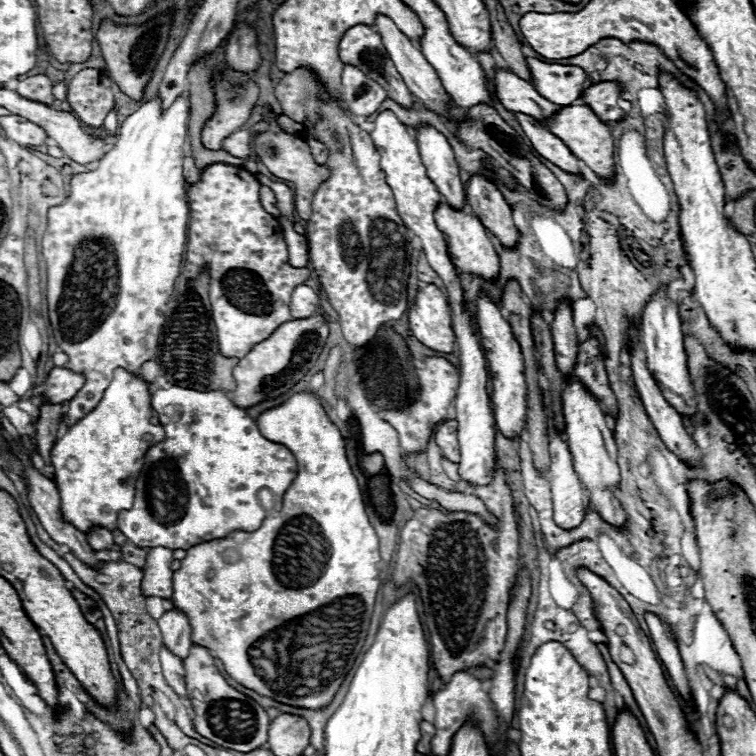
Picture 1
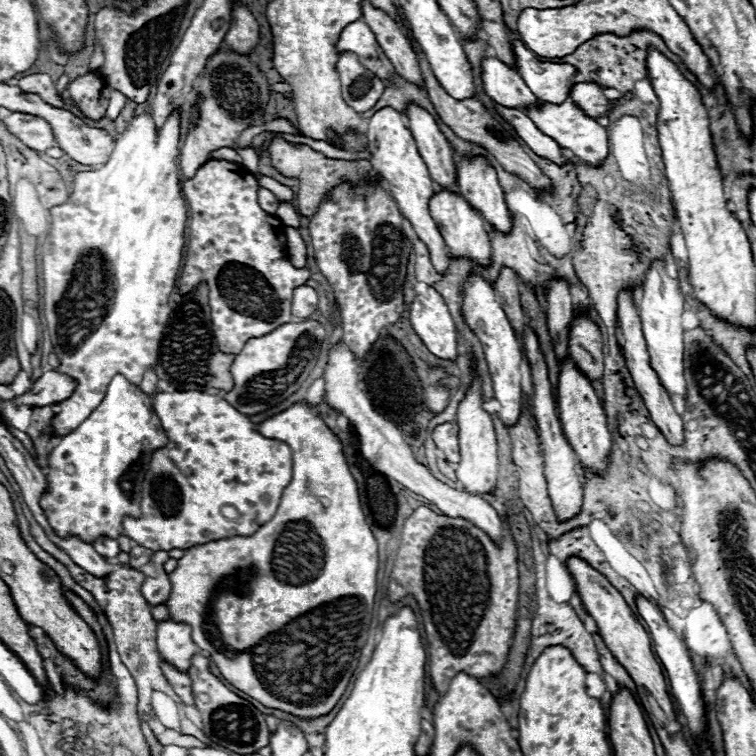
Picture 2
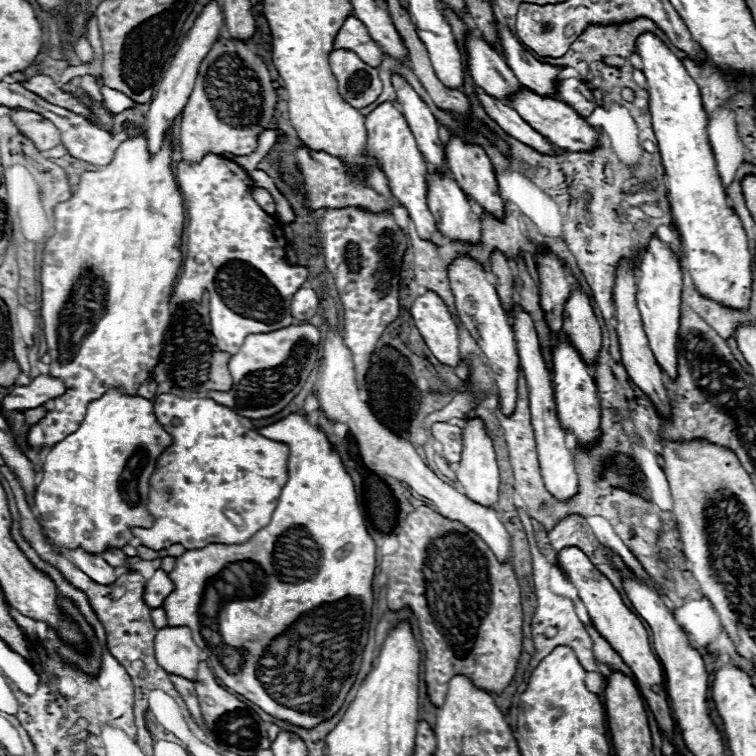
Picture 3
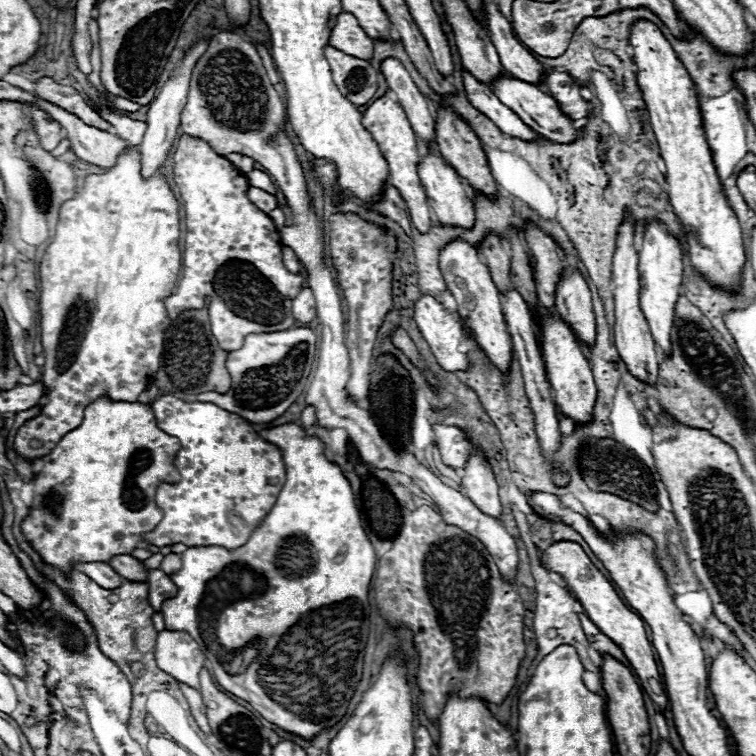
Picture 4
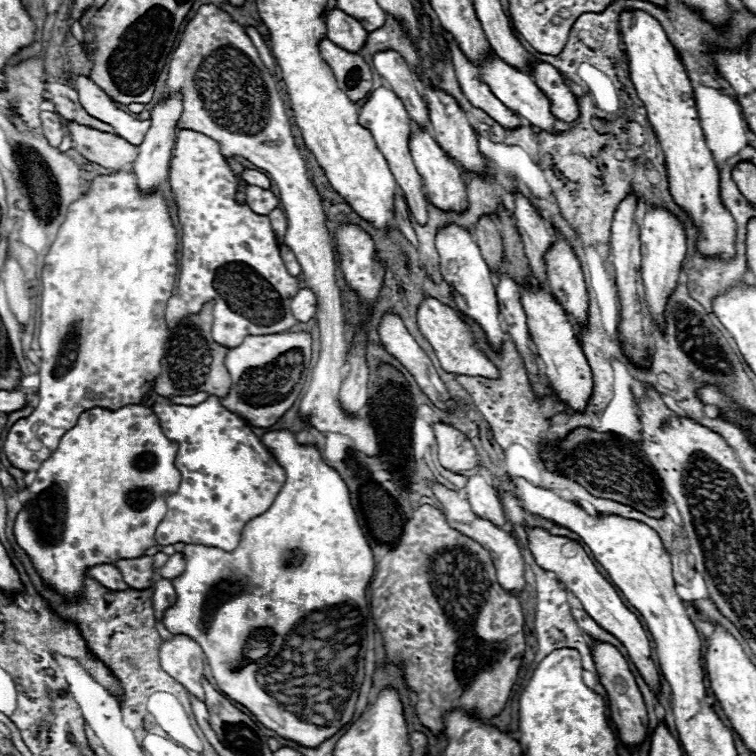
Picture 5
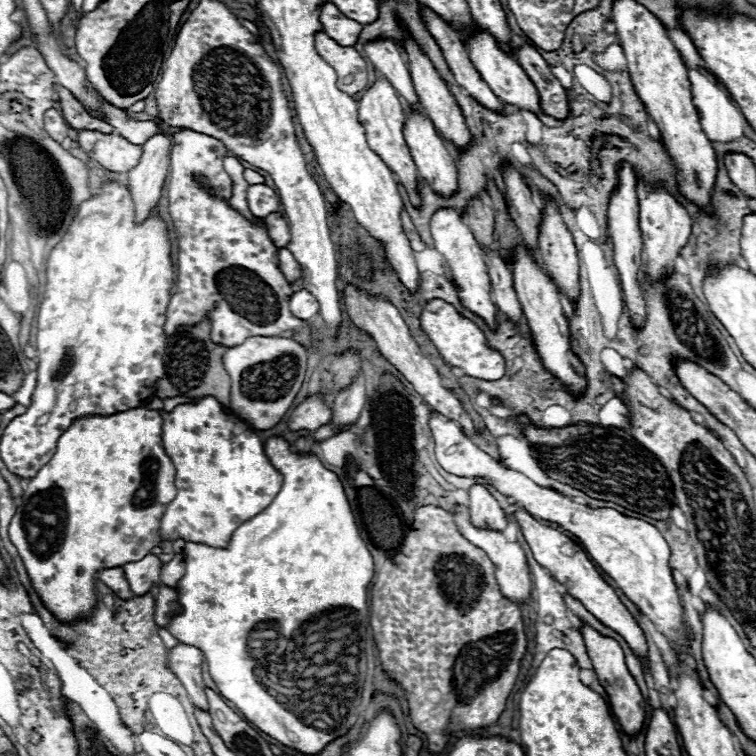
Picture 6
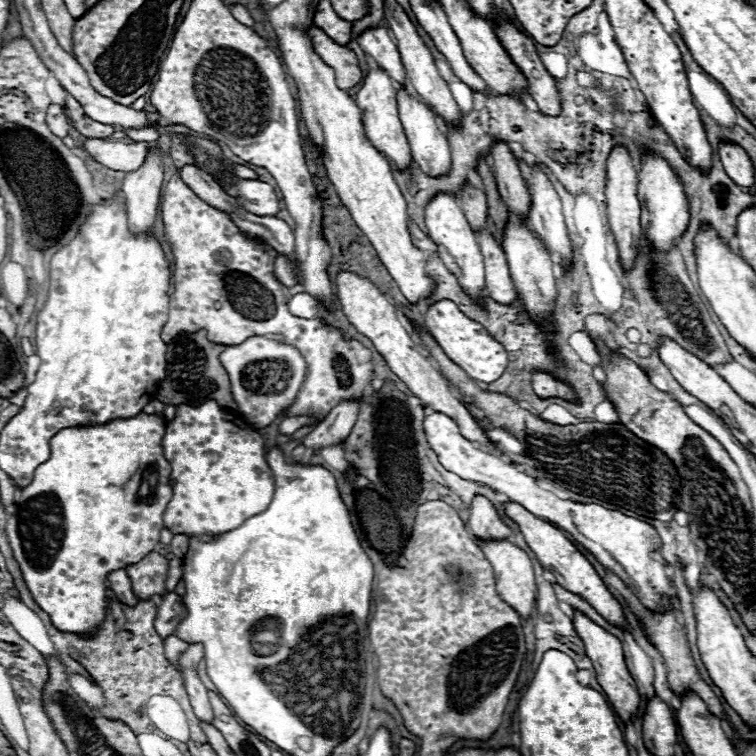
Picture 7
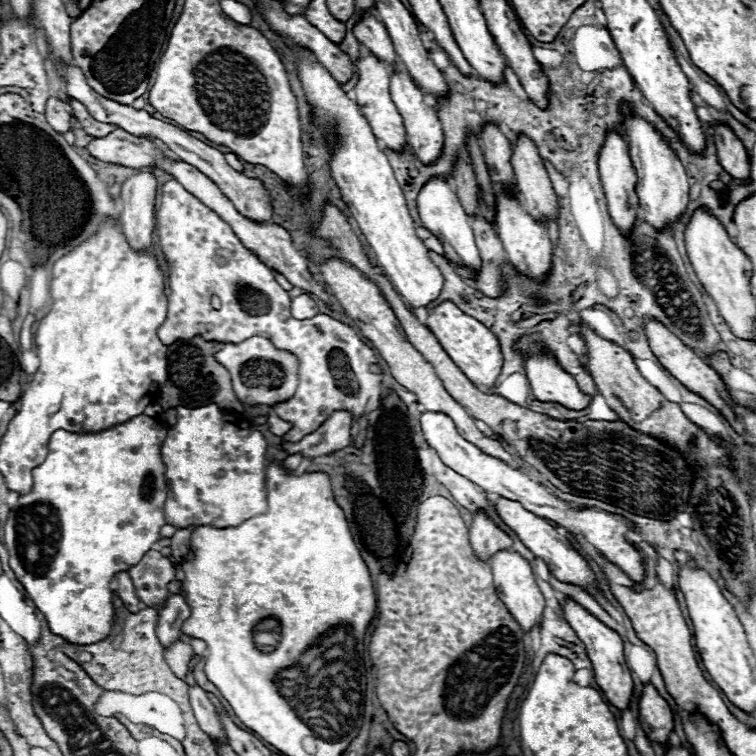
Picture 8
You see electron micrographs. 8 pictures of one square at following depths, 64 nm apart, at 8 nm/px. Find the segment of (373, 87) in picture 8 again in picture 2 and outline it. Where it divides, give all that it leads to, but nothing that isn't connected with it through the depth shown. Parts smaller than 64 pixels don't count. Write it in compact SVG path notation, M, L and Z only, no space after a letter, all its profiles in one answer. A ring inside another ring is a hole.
M390 106L378 110L378 112L370 118L368 130L366 130L366 134L364 134L364 136L366 136L366 148L364 151L358 153L337 149L327 142L312 140L302 135L294 136L286 133L279 135L288 135L288 142L306 144L312 149L322 152L328 158L370 160L372 166L374 166L374 168L382 174L382 178L386 180L392 198L398 202L398 206L402 208L404 216L410 220L410 224L412 224L412 228L416 230L418 238L428 246L434 268L440 270L440 272L446 270L446 266L448 266L446 244L444 244L444 240L442 240L442 236L440 236L440 230L438 230L436 222L434 222L432 216L430 216L430 210L428 210L428 200L430 200L430 196L434 194L432 180L430 180L430 174L428 174L428 168L426 168L422 156L418 154L414 136L412 136L412 132L410 132L410 128L406 126L406 118L404 118L400 112L396 112L396 110L390 108Z

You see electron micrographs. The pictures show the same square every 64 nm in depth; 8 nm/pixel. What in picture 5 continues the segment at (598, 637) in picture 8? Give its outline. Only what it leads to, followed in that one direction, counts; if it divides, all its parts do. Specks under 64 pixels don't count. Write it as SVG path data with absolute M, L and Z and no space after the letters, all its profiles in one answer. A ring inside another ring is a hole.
M592 640L592 660L596 664L600 684L606 688L610 718L616 726L620 742L624 742L628 748L638 746L640 742L644 742L644 738L648 734L648 714L646 714L646 704L644 704L642 694L638 690L638 684L636 684L636 680L628 668L626 658L618 652L616 646L612 646L608 642Z

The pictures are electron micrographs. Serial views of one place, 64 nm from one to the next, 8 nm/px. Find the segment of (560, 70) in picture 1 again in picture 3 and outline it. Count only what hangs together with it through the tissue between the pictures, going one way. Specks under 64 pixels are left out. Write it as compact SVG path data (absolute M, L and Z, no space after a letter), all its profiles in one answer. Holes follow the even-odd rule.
M496 22L498 40L502 46L502 56L510 70L514 70L514 76L530 90L542 94L542 96L554 96L554 82L558 78L558 66L542 64L532 56L532 52L516 38L514 32L510 32L506 26Z

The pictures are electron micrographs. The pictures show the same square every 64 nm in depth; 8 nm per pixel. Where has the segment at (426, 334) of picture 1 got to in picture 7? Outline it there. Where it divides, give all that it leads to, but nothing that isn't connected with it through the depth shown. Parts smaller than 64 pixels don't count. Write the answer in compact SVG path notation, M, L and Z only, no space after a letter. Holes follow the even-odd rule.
M440 300L432 306L428 306L426 310L426 322L424 322L426 330L434 336L434 340L442 346L442 350L446 352L446 356L458 364L472 380L490 384L494 380L498 380L506 368L506 352L502 348L500 342L496 342L482 324L478 324L476 320L468 318L466 314L462 314L458 310L458 306L450 300Z

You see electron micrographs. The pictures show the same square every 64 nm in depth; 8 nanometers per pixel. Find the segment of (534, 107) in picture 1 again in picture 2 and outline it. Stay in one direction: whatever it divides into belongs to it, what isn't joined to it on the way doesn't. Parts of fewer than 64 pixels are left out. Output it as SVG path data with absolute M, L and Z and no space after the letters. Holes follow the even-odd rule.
M484 58L480 76L484 92L502 106L524 108L526 104L538 102L538 98L530 92L518 72L500 62L498 58Z

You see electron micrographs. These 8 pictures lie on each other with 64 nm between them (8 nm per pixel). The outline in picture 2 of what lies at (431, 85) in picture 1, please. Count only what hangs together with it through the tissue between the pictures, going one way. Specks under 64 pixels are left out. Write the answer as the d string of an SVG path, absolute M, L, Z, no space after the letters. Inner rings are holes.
M360 2L360 6L362 6L362 20L370 26L370 30L378 38L378 44L382 46L384 54L390 58L394 68L410 82L424 86L416 54L404 30L384 10L374 8L370 2Z

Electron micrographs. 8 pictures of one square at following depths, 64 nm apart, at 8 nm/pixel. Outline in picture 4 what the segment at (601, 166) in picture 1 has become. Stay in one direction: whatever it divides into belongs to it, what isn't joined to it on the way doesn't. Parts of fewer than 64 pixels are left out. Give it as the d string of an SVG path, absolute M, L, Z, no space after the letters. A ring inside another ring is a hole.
M508 74L508 76L498 76L490 88L494 90L494 94L498 98L502 98L502 104L510 106L510 110L514 110L522 118L522 122L526 122L534 132L538 132L554 142L572 142L576 138L578 130L572 126L572 120L566 118L560 112L556 100L550 94L546 94L544 90L540 90L538 86L534 86L530 82L522 82L520 78L514 78L512 74Z

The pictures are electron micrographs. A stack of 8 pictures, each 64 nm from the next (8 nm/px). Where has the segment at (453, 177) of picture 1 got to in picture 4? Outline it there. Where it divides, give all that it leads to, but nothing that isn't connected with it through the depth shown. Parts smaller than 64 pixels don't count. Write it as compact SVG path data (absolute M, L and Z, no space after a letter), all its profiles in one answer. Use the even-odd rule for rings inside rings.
M384 58L380 66L386 84L390 86L392 94L402 104L402 108L406 110L406 116L410 118L410 126L414 126L418 138L424 140L426 144L434 142L434 116L430 104L414 84L414 80L410 78L408 70L396 58Z

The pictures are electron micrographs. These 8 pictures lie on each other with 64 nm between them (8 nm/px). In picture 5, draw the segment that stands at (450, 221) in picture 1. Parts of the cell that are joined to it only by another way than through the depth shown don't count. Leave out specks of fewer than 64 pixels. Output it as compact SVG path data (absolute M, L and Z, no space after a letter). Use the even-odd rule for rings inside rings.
M416 126L410 132L410 152L414 158L414 166L422 178L422 188L426 198L430 198L438 208L442 210L462 210L466 208L466 188L462 182L462 174L458 166L452 162L452 158L438 146L434 136L428 132L428 128Z

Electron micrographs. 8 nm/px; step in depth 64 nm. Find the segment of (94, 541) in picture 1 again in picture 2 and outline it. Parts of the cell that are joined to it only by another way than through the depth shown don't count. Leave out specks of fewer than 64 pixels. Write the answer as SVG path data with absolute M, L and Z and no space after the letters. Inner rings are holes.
M98 538L94 542L94 550L98 550L98 554L102 554L106 558L116 558L120 554L118 542L116 540L110 540L110 538Z

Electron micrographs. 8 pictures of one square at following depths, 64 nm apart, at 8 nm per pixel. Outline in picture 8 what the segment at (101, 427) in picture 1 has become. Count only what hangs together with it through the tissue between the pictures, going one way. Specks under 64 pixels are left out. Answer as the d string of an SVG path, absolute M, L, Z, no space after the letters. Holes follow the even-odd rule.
M136 416L124 424L118 424L114 428L96 432L96 434L74 434L74 432L66 432L66 430L56 430L50 438L50 452L46 456L46 460L32 470L34 476L34 488L30 494L20 496L18 506L14 510L10 510L10 516L4 524L4 538L6 538L6 550L10 556L10 568L16 574L16 578L20 580L20 584L24 586L28 598L34 602L34 606L38 608L38 612L46 618L48 628L52 634L58 634L62 638L66 638L66 642L70 644L78 644L84 646L86 642L100 642L102 638L106 638L110 634L110 626L114 624L114 602L112 602L112 578L118 572L126 572L130 566L138 564L142 560L142 556L152 548L152 544L156 544L160 540L160 528L166 524L164 518L164 502L166 502L166 478L164 478L164 462L160 456L160 446L166 438L166 428L162 428L154 418L150 416Z

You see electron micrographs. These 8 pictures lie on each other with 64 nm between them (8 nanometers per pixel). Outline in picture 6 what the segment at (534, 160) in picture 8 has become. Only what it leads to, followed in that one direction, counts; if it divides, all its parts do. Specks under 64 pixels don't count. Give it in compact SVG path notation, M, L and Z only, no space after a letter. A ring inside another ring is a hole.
M542 198L542 226L538 226L538 254L546 272L554 278L558 290L566 298L578 296L578 252L572 242L572 236L558 212L558 204L552 198Z

